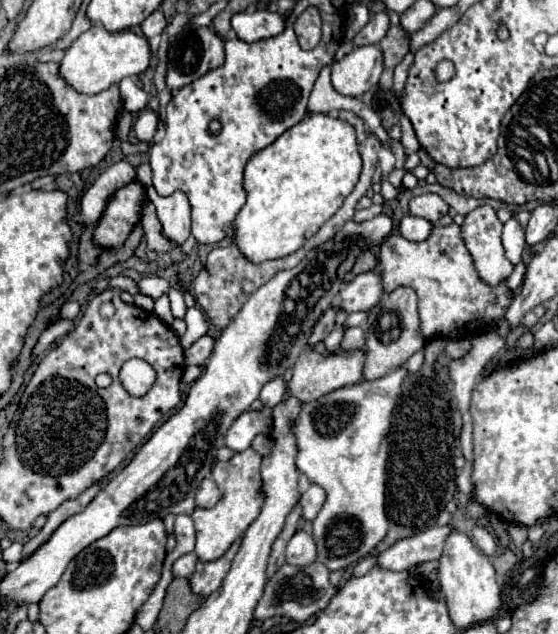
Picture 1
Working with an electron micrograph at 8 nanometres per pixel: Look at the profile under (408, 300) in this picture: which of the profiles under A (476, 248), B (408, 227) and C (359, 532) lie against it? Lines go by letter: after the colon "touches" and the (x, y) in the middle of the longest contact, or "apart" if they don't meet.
A: apart
B: apart
C: touches (384, 374)

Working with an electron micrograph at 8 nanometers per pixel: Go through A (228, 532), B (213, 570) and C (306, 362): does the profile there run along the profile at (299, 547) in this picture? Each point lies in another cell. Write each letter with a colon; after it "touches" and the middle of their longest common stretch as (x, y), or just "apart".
A: apart
B: apart
C: apart

